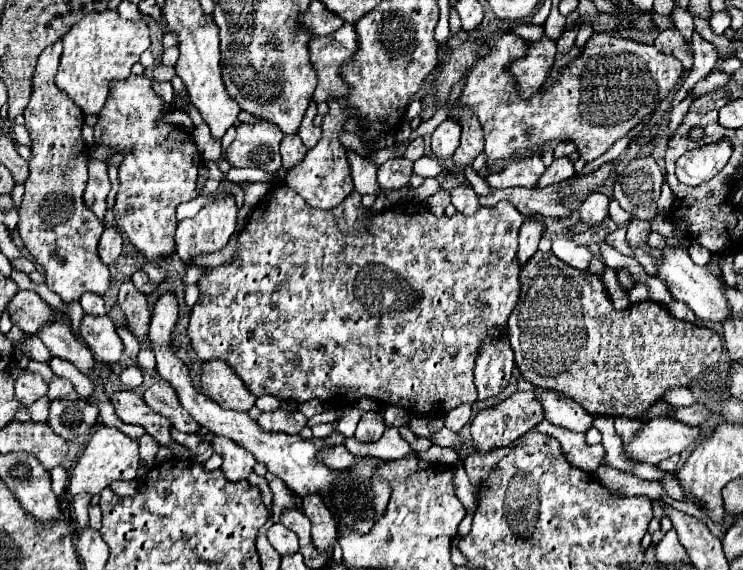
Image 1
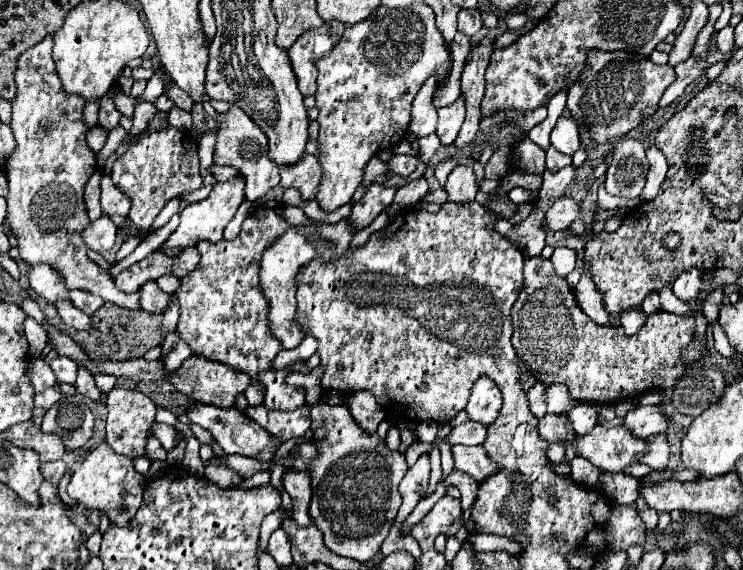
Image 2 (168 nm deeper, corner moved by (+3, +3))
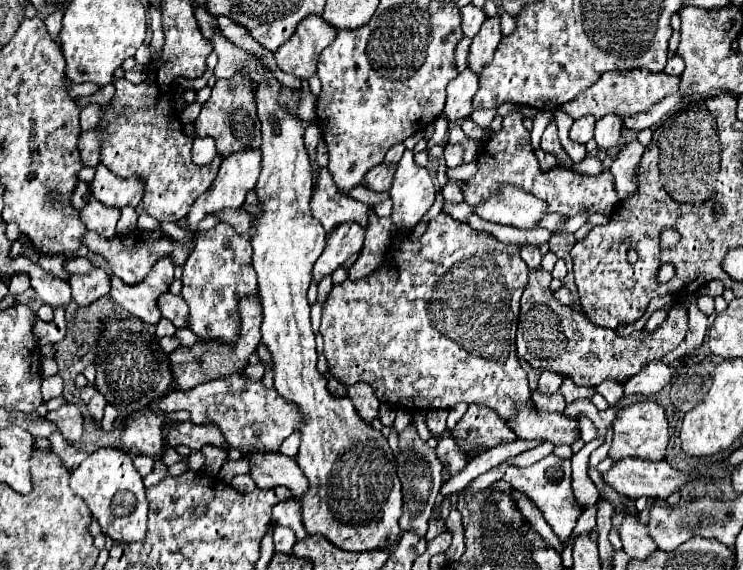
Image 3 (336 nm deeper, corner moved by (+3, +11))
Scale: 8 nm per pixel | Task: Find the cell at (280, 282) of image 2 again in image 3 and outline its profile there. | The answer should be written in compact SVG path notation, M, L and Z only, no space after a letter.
M251 53L251 57L255 57L259 65L263 65L263 73L267 73L267 81L269 81L267 85L255 83L253 87L261 131L263 131L263 145L261 145L263 159L261 159L261 177L257 181L257 195L259 195L259 205L265 209L265 213L255 219L257 231L253 233L253 239L251 239L253 267L257 273L259 299L263 307L261 343L265 343L273 355L277 393L283 399L297 403L305 417L305 423L299 429L303 435L303 441L297 453L297 463L309 479L309 491L299 499L303 507L303 525L309 535L319 533L343 551L371 551L371 549L393 547L399 535L397 521L401 517L401 503L403 503L401 483L397 477L397 461L393 457L393 451L387 439L381 435L381 431L375 431L367 421L363 421L355 413L351 399L335 397L327 389L325 375L317 371L315 333L309 321L311 305L307 301L307 287L311 283L311 269L325 249L325 229L323 225L319 225L319 221L315 221L315 217L311 217L311 209L309 209L313 173L311 173L309 153L303 143L303 135L309 123L299 117L291 117L291 113L287 113L287 109L279 105L279 101L275 99L275 93L279 93L279 79L261 61L257 53Z

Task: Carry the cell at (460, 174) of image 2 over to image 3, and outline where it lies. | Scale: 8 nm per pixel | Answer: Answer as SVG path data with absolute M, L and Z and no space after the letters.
M445 145L445 163L449 169L455 169L463 165L463 147L459 145Z

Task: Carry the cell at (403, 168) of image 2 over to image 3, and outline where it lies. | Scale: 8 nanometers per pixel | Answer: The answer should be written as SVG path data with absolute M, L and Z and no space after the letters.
M381 163L379 167L371 169L371 171L363 177L363 181L365 181L367 187L373 189L373 191L389 191L389 189L391 189L391 183L393 183L395 171L397 171L397 163L393 163L393 165Z

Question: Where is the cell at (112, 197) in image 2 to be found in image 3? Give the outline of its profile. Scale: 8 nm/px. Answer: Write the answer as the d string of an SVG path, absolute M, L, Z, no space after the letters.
M99 163L95 179L91 181L91 193L107 207L137 207L143 197L143 183L139 177L117 177L103 163Z

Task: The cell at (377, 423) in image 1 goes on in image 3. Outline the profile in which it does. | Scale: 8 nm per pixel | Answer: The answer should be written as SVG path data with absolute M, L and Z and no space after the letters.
M359 381L359 383L351 385L351 387L347 389L347 397L353 401L353 405L355 405L359 417L365 419L367 423L371 423L371 421L379 415L379 405L381 405L381 401L375 397L373 389L371 389L367 383Z

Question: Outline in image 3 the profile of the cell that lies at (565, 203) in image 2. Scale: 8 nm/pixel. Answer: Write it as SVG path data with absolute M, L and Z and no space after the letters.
M501 187L497 195L489 197L485 203L475 207L477 215L519 229L535 229L539 221L547 215L547 203L517 189L517 187Z

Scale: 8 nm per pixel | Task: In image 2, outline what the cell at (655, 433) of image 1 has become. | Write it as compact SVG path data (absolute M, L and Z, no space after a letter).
M595 425L585 435L575 435L571 445L575 447L575 453L589 459L595 467L601 471L623 471L623 467L637 463L639 453L643 453L643 441L635 439L627 429L611 427L605 429L601 425Z

